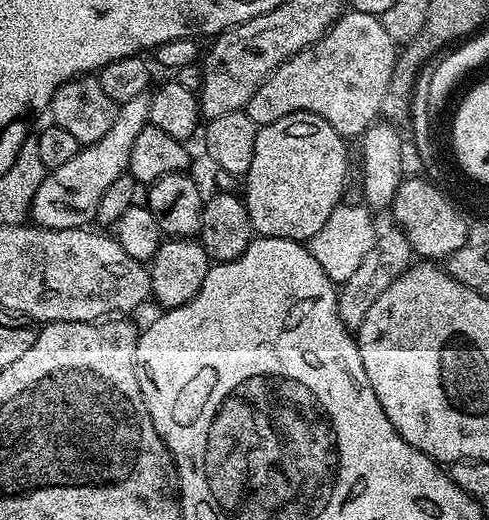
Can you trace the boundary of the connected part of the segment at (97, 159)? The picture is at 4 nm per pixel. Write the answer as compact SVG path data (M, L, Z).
M145 93L119 104L114 125L110 125L110 133L102 136L97 143L81 146L77 154L70 157L70 161L45 174L42 185L38 185L38 193L34 193L30 212L31 222L35 226L57 231L75 227L87 228L95 220L102 193L106 193L108 186L127 172L134 140L144 127L149 126L151 100L151 94Z

